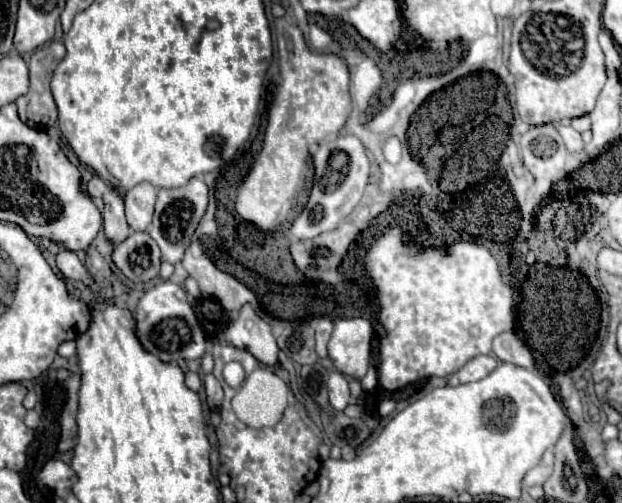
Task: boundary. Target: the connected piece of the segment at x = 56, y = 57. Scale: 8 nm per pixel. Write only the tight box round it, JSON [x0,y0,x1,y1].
[16,42,66,130]

